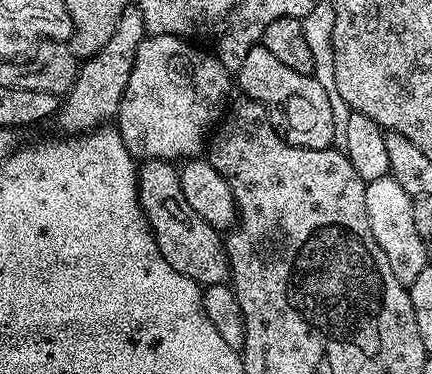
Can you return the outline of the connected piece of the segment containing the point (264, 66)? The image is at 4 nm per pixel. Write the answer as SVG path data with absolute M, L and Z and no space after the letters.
M261 43L252 46L244 55L242 66L236 71L236 85L243 89L251 101L263 105L276 132L281 133L289 145L305 149L329 149L335 144L332 107L320 83L309 73L292 71L274 58Z

